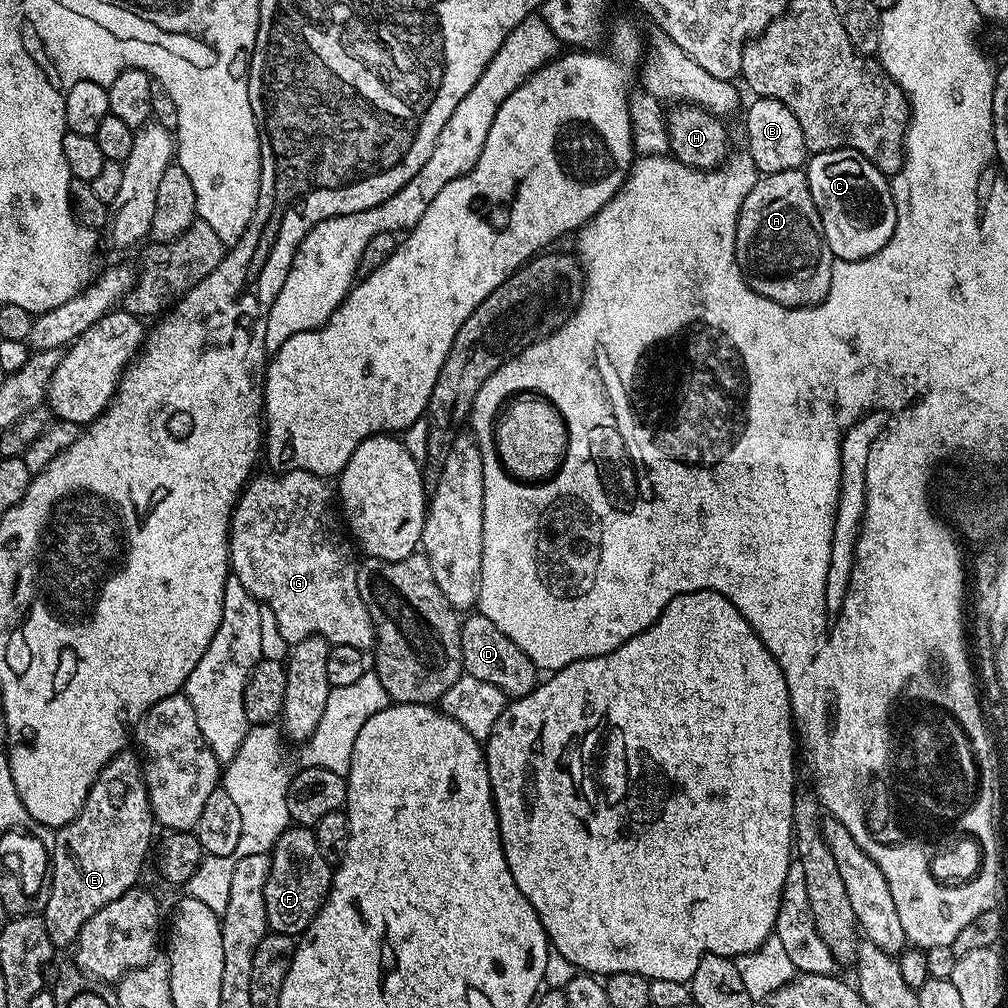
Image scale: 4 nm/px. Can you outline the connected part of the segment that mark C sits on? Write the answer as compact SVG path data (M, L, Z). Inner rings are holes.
M839 148L809 155L806 161L806 171L814 206L818 206L818 214L822 218L824 237L835 259L865 260L867 256L878 254L878 250L882 250L882 246L890 242L896 225L896 207L889 177L880 172L878 166L870 163L861 152Z

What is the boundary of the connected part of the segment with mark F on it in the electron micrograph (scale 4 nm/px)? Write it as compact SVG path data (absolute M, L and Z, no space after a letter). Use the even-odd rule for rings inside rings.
M289 826L270 853L270 878L266 878L266 918L271 931L299 937L310 926L332 889L333 865L322 858L315 831L308 826Z

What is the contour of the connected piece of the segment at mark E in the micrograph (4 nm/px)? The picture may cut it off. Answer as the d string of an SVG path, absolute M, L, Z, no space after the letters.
M125 750L115 756L98 774L82 810L66 826L55 829L56 841L50 850L52 856L52 876L48 901L42 913L46 922L46 934L50 934L53 949L60 950L75 945L78 934L102 906L110 906L114 898L122 898L132 888L137 887L140 871L144 868L144 859L148 856L148 847L152 844L154 817L148 787L144 781L144 764L141 757L132 750Z

